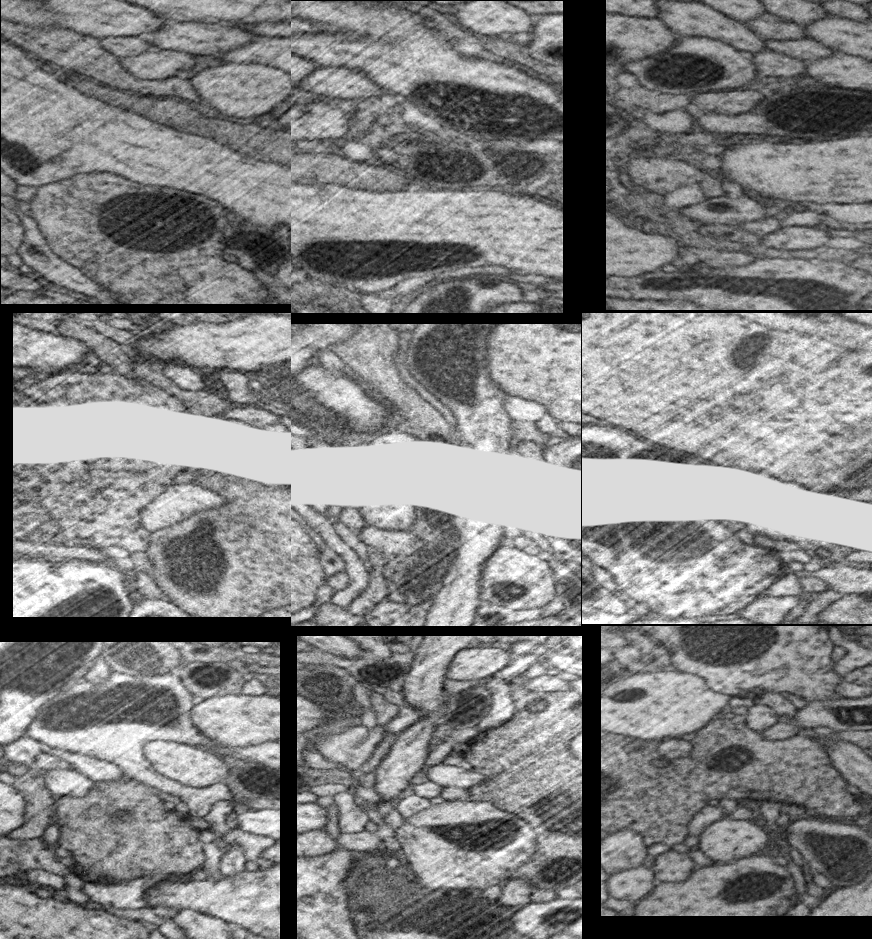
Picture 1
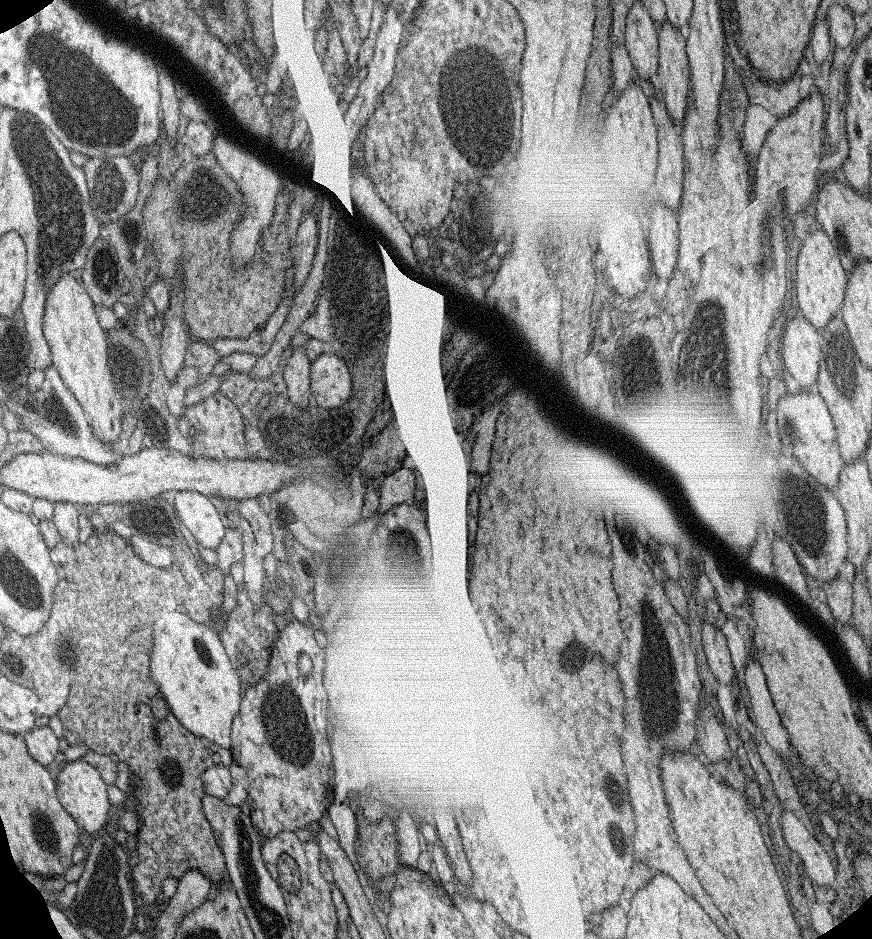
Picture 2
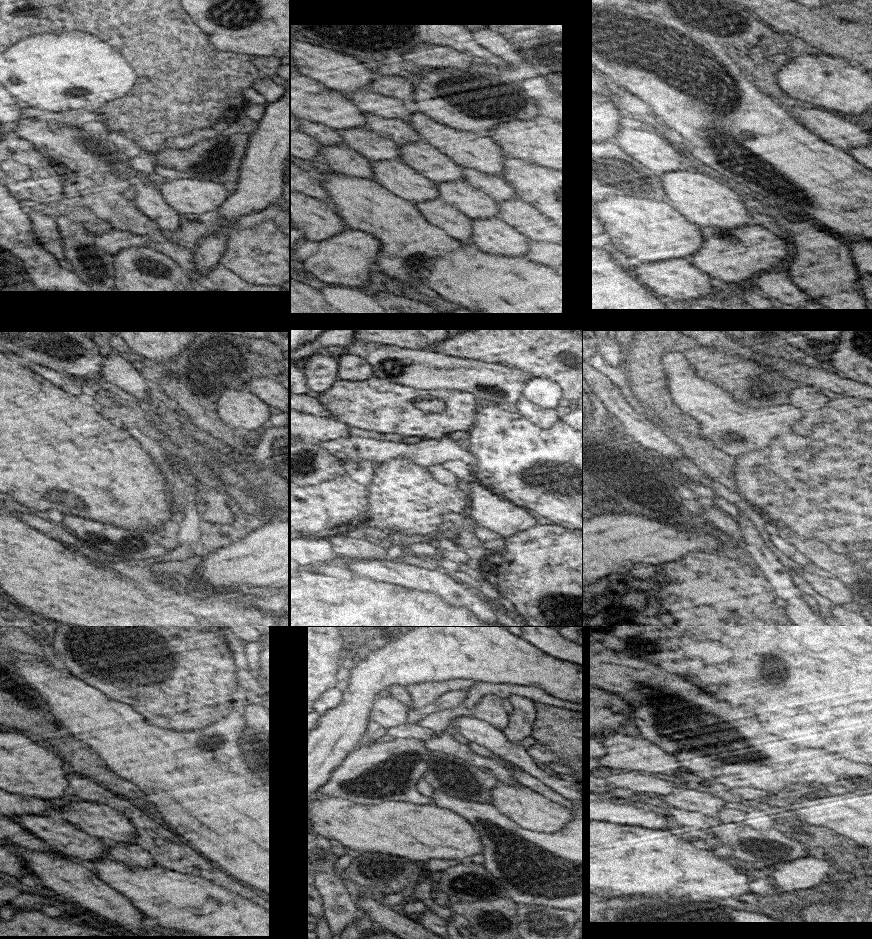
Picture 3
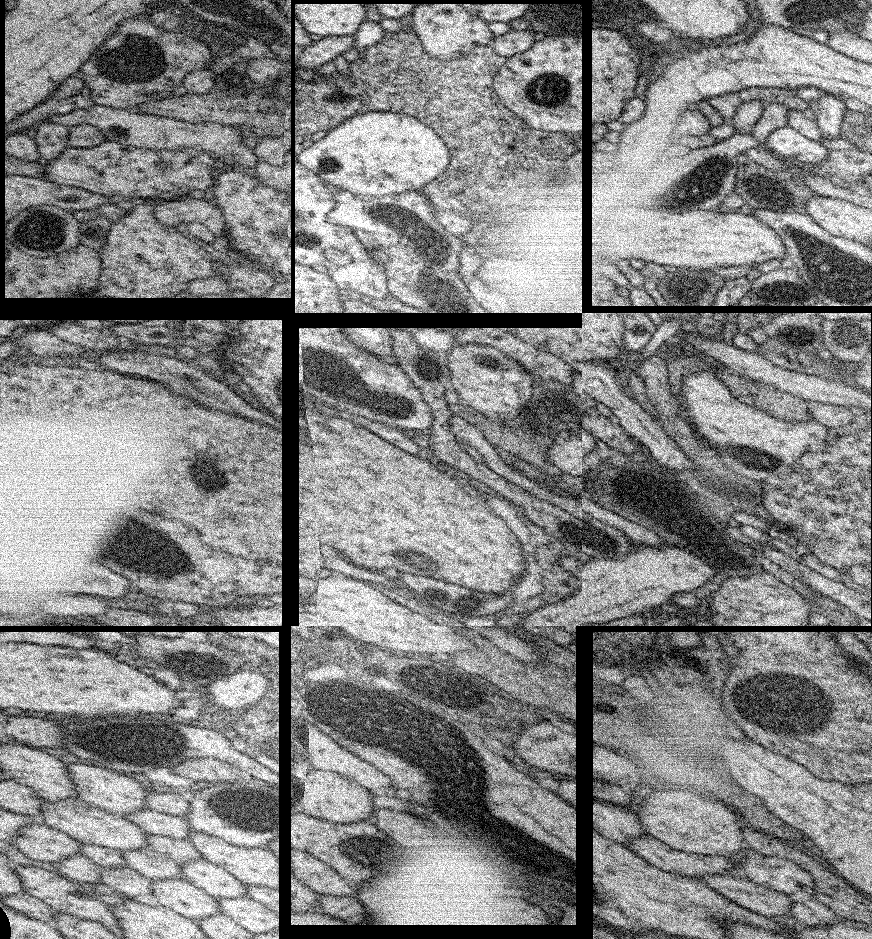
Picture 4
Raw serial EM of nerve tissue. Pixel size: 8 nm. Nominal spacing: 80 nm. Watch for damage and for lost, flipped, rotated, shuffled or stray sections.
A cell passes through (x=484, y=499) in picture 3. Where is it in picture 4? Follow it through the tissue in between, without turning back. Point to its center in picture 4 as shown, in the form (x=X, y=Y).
(x=256, y=283)

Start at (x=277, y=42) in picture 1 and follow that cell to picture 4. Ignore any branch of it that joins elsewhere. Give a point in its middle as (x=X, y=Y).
(x=694, y=866)

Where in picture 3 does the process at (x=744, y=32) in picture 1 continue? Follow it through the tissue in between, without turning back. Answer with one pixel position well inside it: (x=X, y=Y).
(x=481, y=152)

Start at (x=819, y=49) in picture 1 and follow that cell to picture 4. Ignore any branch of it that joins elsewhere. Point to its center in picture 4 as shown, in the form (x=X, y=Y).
(x=177, y=827)

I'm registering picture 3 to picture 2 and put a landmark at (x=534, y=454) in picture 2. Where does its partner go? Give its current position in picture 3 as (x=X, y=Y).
(x=77, y=452)

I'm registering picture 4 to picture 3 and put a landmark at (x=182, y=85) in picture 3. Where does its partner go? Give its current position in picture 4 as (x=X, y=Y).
(x=498, y=165)

